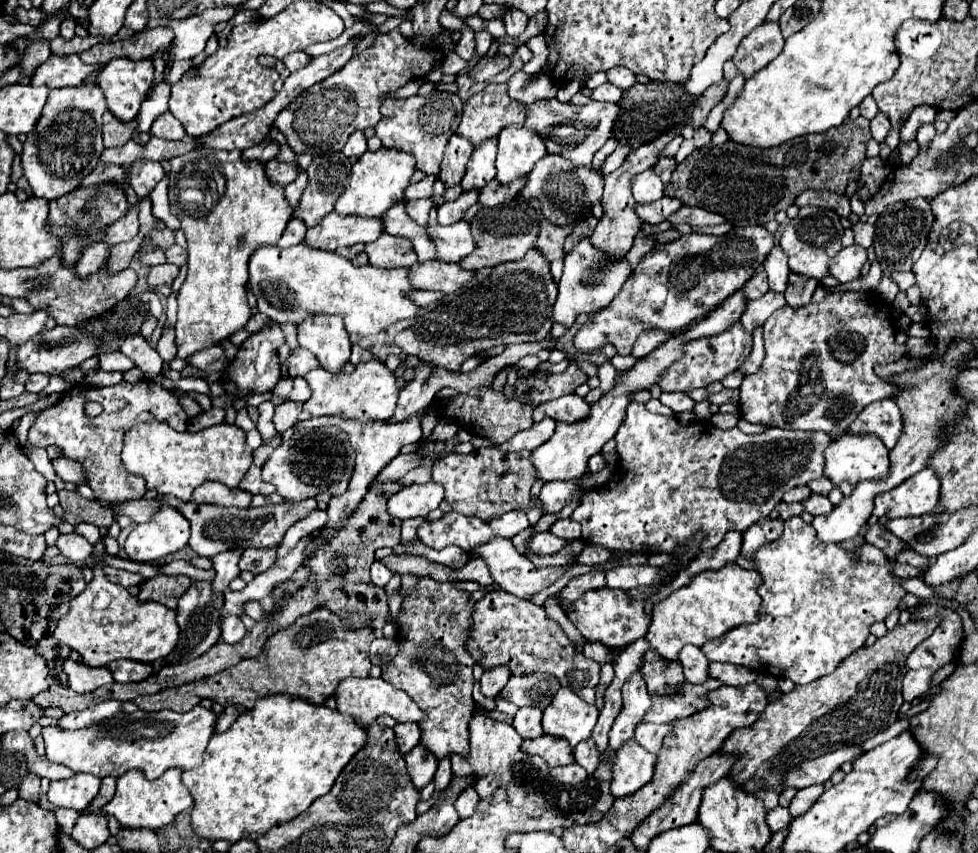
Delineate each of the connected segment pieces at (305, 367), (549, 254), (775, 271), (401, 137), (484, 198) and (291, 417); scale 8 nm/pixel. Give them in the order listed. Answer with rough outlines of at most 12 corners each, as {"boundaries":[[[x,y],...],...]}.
{"boundaries":[[[301,347],[291,351],[289,375],[303,377],[319,363]],[[541,223],[537,249],[553,263],[565,257],[563,243],[573,227]],[[779,245],[763,267],[773,293],[785,293],[789,267]],[[385,99],[375,135],[437,175],[463,101]],[[497,179],[489,181],[479,191],[481,207],[497,207],[513,201],[519,195],[521,183],[501,187]],[[285,401],[275,409],[277,433],[297,421],[303,411],[301,403]]]}

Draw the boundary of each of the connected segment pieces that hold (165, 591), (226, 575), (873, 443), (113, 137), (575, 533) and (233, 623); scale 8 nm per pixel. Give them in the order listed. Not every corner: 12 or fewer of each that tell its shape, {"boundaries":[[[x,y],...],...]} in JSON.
{"boundaries":[[[157,575],[141,585],[141,601],[175,609],[189,589],[185,575]],[[241,551],[213,557],[215,595],[225,595],[239,575]],[[873,435],[833,439],[825,477],[839,487],[889,477]],[[103,115],[105,147],[123,147],[135,131],[135,121],[121,123]],[[563,517],[551,533],[565,541],[581,539],[581,523]],[[237,615],[223,623],[221,639],[229,645],[241,643],[247,629]]]}

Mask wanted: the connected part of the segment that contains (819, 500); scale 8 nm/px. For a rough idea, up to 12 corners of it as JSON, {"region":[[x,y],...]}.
{"region":[[811,495],[803,505],[813,517],[827,515],[833,509],[823,495]]}

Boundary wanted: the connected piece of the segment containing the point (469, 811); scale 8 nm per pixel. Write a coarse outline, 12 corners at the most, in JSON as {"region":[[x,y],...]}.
{"region":[[463,789],[453,805],[461,819],[473,815],[477,793]]}

